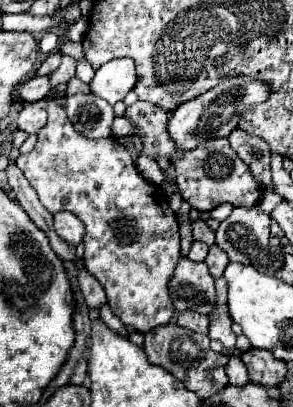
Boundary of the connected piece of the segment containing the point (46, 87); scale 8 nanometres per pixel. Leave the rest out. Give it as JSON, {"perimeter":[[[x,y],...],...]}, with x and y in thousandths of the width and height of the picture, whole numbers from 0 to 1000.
{"perimeter":[[[119,187],[58,216],[58,231],[78,251],[126,251],[174,226],[167,187]]]}

